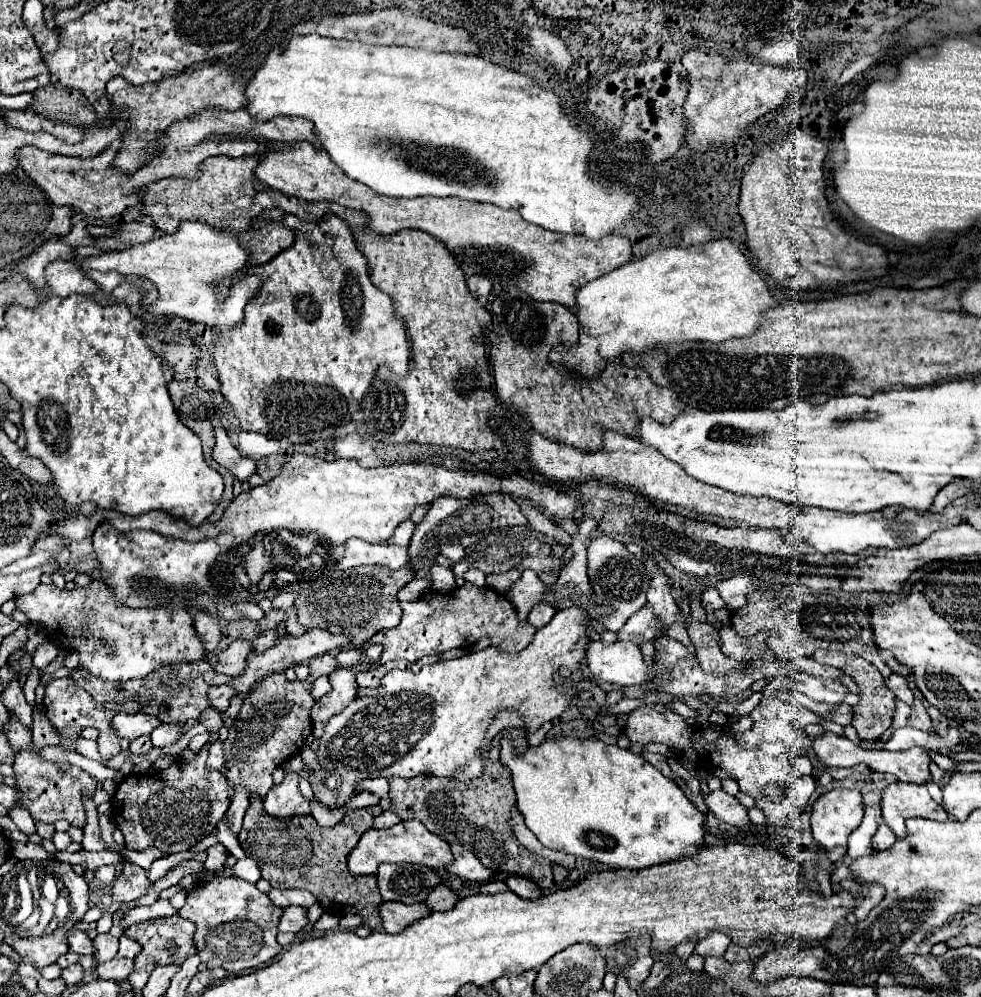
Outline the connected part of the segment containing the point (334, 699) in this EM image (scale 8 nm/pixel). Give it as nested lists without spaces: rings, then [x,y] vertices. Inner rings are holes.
[[[337,667],[329,675],[329,681],[331,681],[333,689],[315,703],[315,709],[311,709],[311,719],[313,721],[331,719],[341,709],[345,709],[345,705],[351,703],[357,695],[357,683],[355,683],[355,671],[353,669]]]

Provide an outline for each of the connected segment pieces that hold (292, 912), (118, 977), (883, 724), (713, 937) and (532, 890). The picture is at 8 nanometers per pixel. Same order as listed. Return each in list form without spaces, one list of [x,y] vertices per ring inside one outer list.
[[[287,907],[283,909],[283,915],[279,919],[279,931],[291,931],[297,933],[307,925],[307,913],[303,907]]]
[[[111,959],[97,967],[97,975],[101,979],[113,979],[113,981],[125,981],[133,973],[133,959]]]
[[[841,655],[841,665],[835,665],[835,667],[843,669],[861,687],[861,693],[859,693],[861,703],[853,709],[853,713],[855,713],[853,727],[857,729],[859,737],[863,737],[867,741],[877,741],[883,735],[883,731],[887,731],[891,725],[891,717],[895,711],[895,695],[889,691],[883,675],[879,673],[879,669],[875,669],[873,663],[865,661],[863,657],[857,657],[857,655],[847,655],[847,661],[843,657],[845,655]]]
[[[709,933],[705,939],[701,939],[695,947],[695,953],[705,957],[705,955],[713,955],[713,957],[721,957],[727,947],[731,943],[731,937],[727,937],[725,933]]]
[[[511,875],[511,877],[505,879],[505,883],[507,883],[507,887],[509,887],[513,893],[517,893],[521,899],[539,899],[539,897],[543,895],[541,889],[539,889],[539,885],[537,885],[533,879],[523,877],[523,875]]]

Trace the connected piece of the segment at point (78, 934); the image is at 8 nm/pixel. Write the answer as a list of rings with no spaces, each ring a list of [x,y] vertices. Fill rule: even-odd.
[[[79,929],[67,931],[67,943],[69,943],[71,951],[81,953],[81,955],[93,955],[93,951],[95,951],[91,939],[83,931],[79,931]]]

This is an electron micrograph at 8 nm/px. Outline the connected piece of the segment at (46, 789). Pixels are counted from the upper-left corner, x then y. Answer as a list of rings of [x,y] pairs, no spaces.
[[[21,749],[15,757],[15,779],[17,779],[17,787],[21,787],[23,791],[27,791],[29,797],[29,811],[31,817],[35,821],[43,821],[43,823],[53,823],[59,819],[69,821],[75,827],[85,827],[85,807],[83,807],[83,799],[85,797],[93,797],[95,793],[95,777],[91,777],[89,773],[85,773],[83,769],[77,767],[69,767],[67,771],[61,771],[63,763],[61,761],[45,761],[39,755],[39,749]]]

